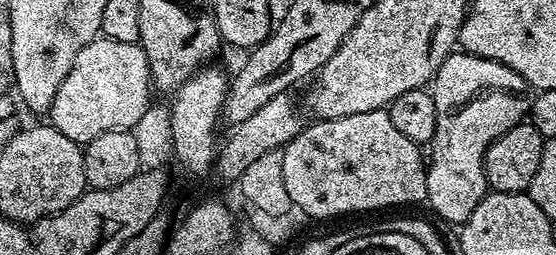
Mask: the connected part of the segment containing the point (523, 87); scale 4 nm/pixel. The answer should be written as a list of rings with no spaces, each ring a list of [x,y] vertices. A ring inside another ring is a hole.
[[[464,51],[449,54],[433,76],[431,92],[435,99],[435,135],[425,170],[427,205],[443,220],[463,223],[489,189],[485,174],[487,147],[530,116],[535,93],[523,75],[511,71],[511,67]]]

